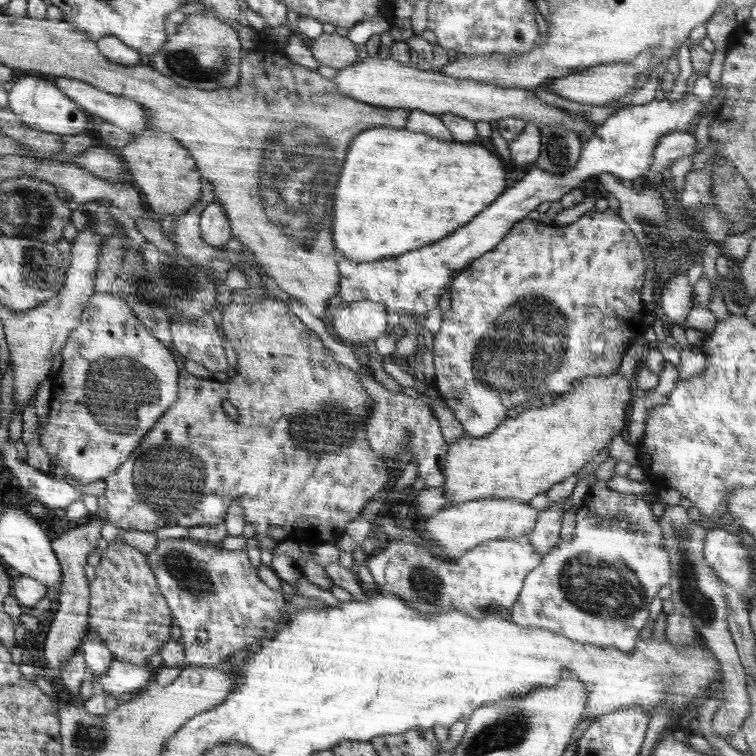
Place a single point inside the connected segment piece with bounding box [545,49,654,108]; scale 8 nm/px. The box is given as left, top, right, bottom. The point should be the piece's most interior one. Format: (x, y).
(603, 84)

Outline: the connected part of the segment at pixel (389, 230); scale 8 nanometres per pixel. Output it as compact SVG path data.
M392 127L363 130L357 137L353 138L352 144L354 146L350 146L350 150L346 153L346 170L342 170L340 180L337 183L338 190L334 190L333 242L338 253L356 262L380 261L384 258L396 257L425 248L428 244L434 245L434 242L442 241L442 238L447 238L450 234L461 229L462 226L468 225L468 222L476 214L480 214L484 208L489 209L488 206L493 205L506 190L506 170L504 170L504 164L502 164L500 156L488 152L486 148L482 148L481 144L467 144L455 140L445 141L418 131Z

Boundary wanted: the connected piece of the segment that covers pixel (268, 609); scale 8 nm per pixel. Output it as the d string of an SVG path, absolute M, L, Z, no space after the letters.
M182 537L160 539L147 558L180 627L186 666L222 664L242 654L245 648L262 645L281 627L282 593L274 592L258 578L246 550L231 551L219 544L200 544L200 541Z

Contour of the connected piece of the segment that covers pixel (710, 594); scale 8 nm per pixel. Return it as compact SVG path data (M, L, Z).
M667 506L662 516L657 518L664 538L666 538L666 549L672 562L672 580L670 586L672 590L671 601L673 608L689 618L696 627L698 635L714 652L721 664L723 671L724 700L718 706L715 713L712 728L714 734L720 738L726 738L729 734L734 734L738 730L745 728L745 722L753 710L750 703L749 684L745 670L740 662L740 656L736 650L728 623L728 605L726 593L723 591L721 580L714 572L714 569L704 558L704 541L709 533L709 528L704 528L700 521L690 518L692 511L679 506Z

